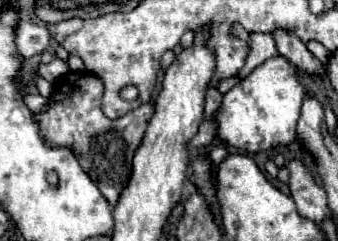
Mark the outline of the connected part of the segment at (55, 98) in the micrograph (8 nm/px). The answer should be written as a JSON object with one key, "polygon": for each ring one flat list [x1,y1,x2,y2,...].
{"polygon":[[68,74,64,80,68,86,54,86,54,92,50,96,50,108,42,114,36,114,34,118,40,124,44,140,50,146,70,146,72,152,78,156,84,172,98,184,108,204,116,206,122,190,130,180,132,156,138,148,138,140,142,140,142,132,146,132,146,124,150,122,154,108,152,104,142,104,120,120,110,120,100,108,104,84,102,80,98,80,98,76]]}

